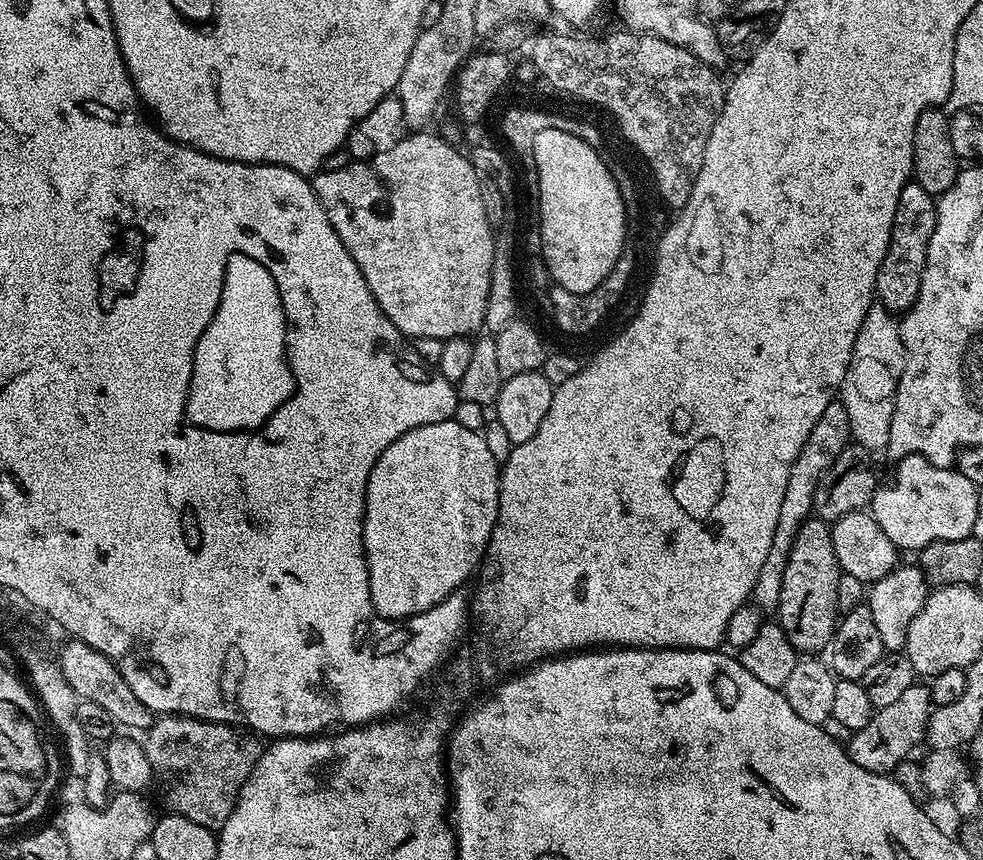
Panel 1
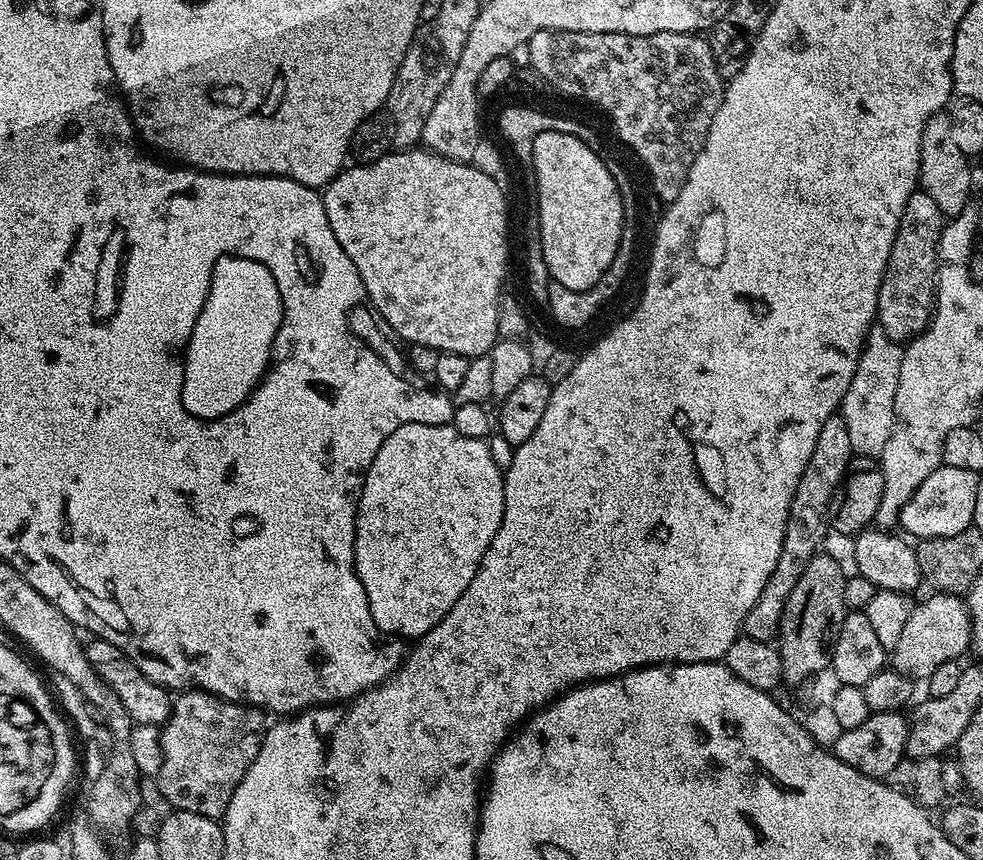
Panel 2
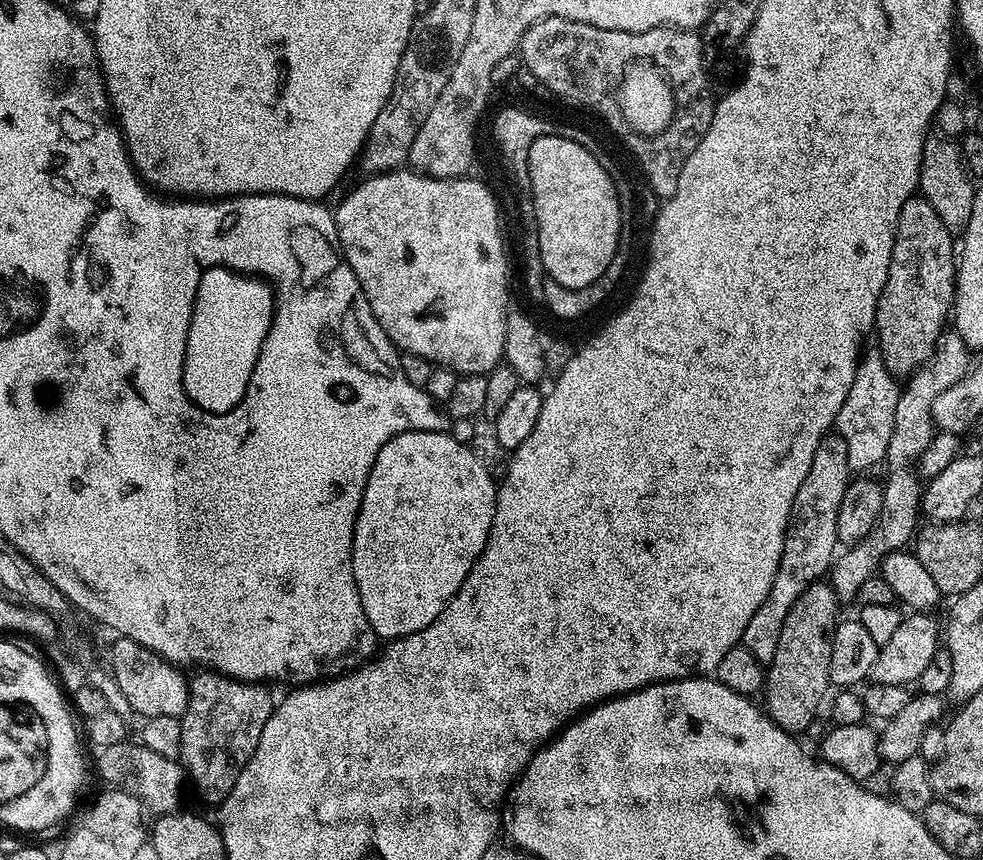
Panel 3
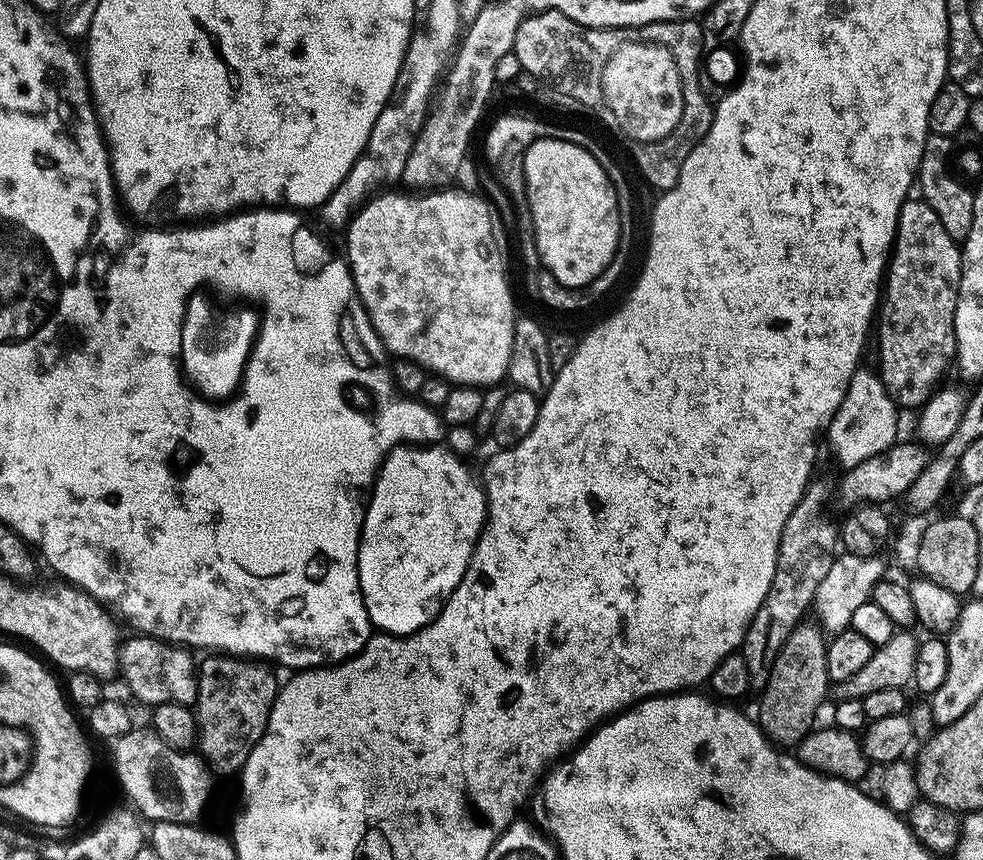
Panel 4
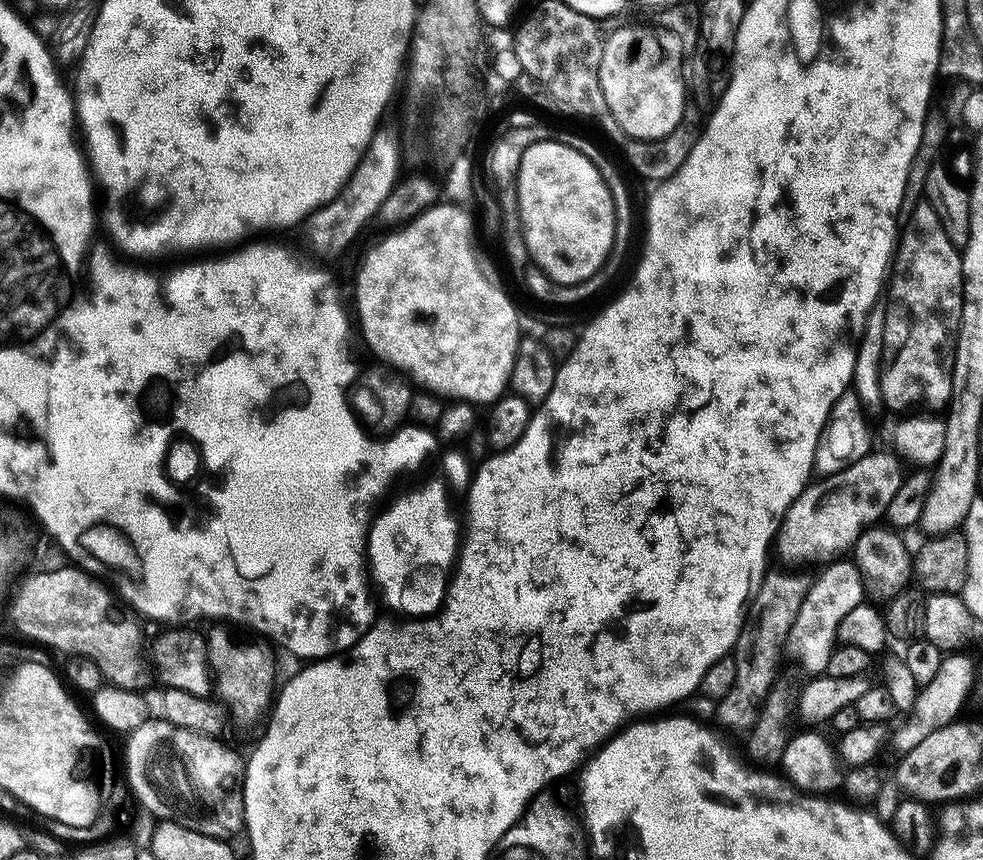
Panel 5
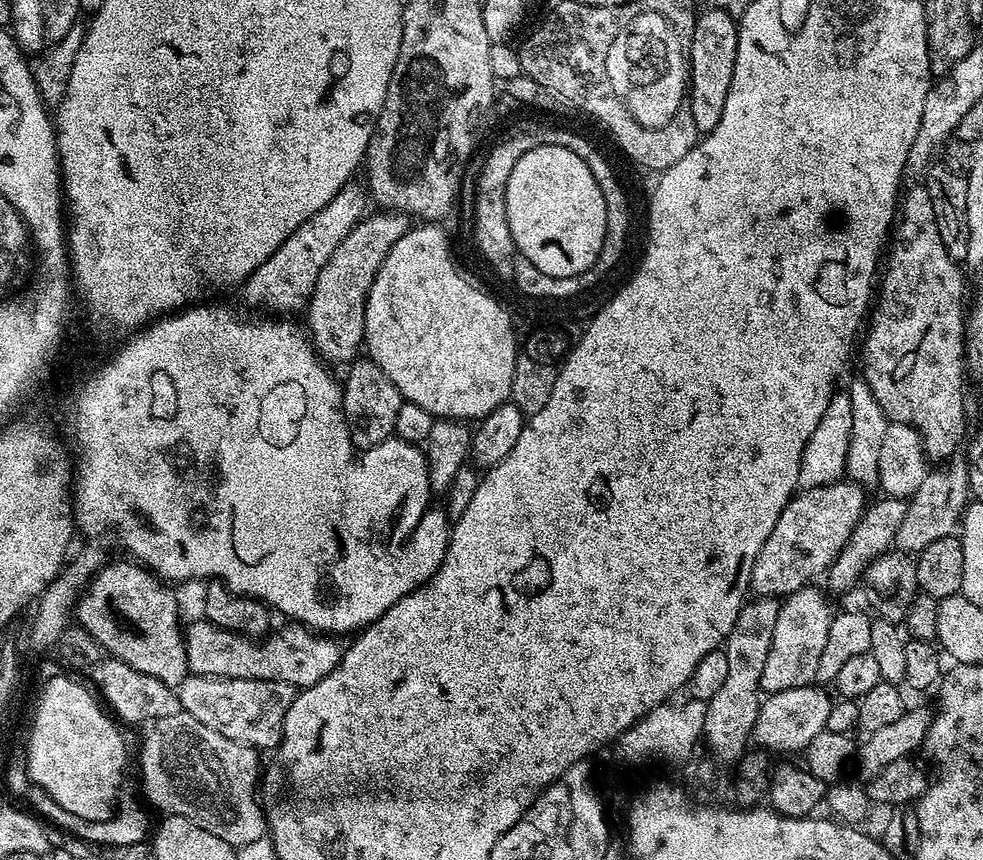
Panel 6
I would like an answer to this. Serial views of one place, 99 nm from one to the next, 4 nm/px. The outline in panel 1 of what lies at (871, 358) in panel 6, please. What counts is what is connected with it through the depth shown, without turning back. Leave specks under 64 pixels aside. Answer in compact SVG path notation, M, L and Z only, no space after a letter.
M909 182L898 194L898 210L894 210L894 226L890 234L890 246L876 279L875 299L879 307L893 314L903 314L918 298L918 286L922 286L922 270L926 266L926 254L930 246L930 234L936 225L936 200L922 186Z

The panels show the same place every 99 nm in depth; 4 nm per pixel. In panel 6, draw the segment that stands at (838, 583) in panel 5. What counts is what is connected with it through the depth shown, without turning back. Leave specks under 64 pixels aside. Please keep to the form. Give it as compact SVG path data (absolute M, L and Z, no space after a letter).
M816 586L799 588L783 597L778 622L774 622L774 638L770 638L770 654L766 654L766 666L762 669L760 687L765 693L807 688L816 680L818 658L822 658L822 650L826 647L833 615L834 608L828 605L827 598Z

